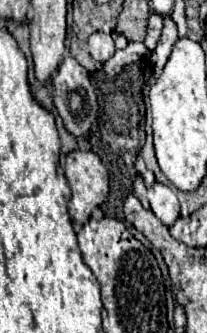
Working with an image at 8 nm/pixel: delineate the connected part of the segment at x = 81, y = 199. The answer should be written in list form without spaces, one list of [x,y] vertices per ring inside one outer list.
[[[74,150],[66,156],[66,180],[72,188],[68,212],[74,224],[86,224],[94,208],[108,198],[108,170],[94,152]]]

